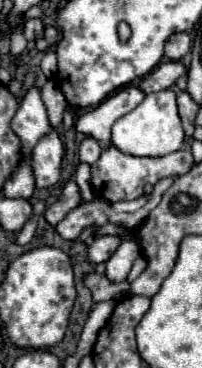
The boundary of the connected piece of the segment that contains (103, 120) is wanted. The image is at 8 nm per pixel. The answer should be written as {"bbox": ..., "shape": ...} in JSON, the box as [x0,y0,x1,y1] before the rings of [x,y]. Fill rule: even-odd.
{"bbox":[74,87,146,141],"shape":[[[124,87],[104,99],[92,111],[82,113],[74,127],[78,133],[94,137],[96,141],[110,141],[110,129],[116,119],[130,113],[146,95],[138,87]]]}

